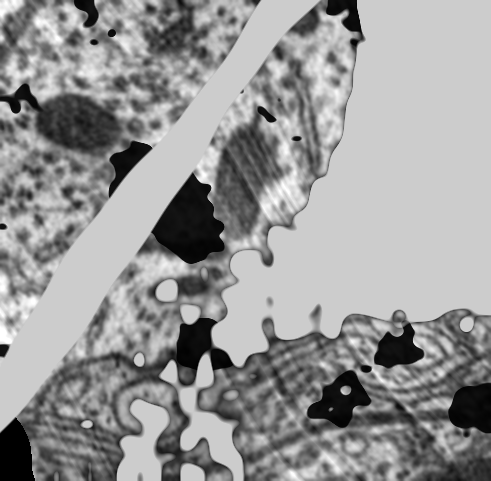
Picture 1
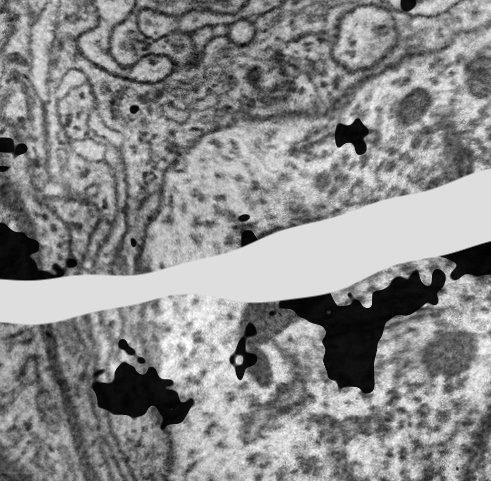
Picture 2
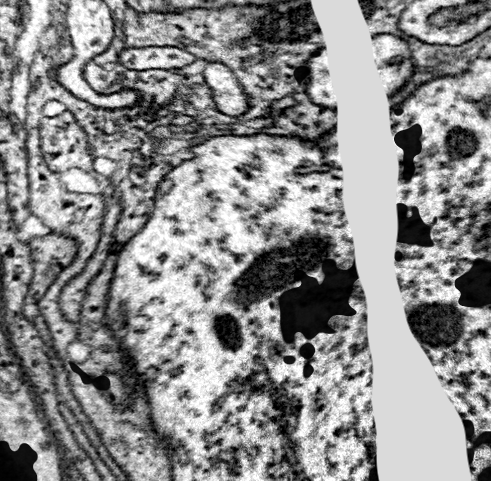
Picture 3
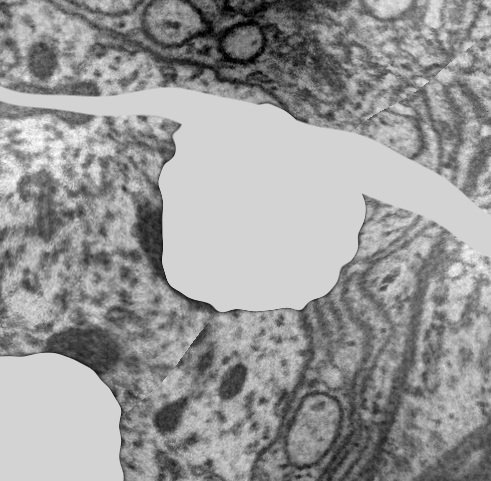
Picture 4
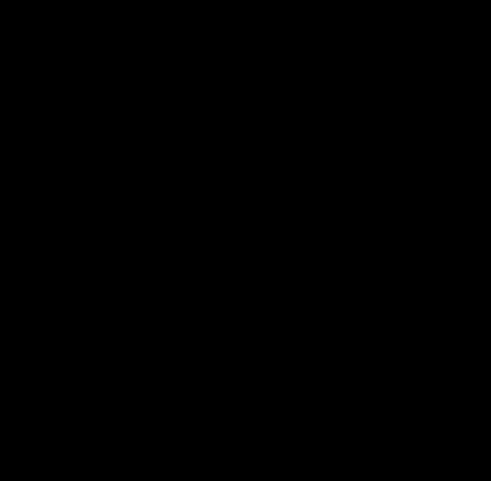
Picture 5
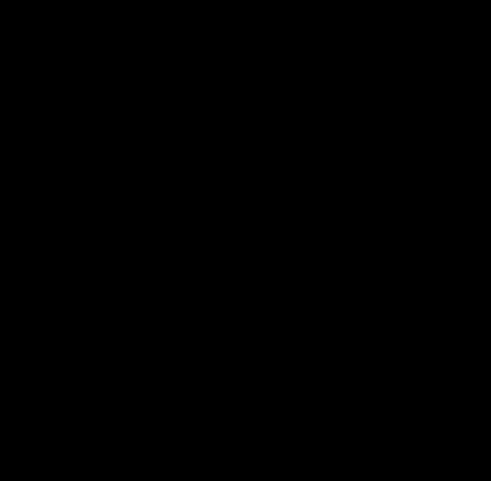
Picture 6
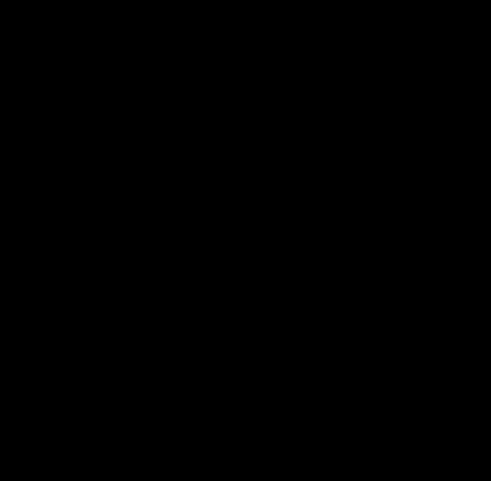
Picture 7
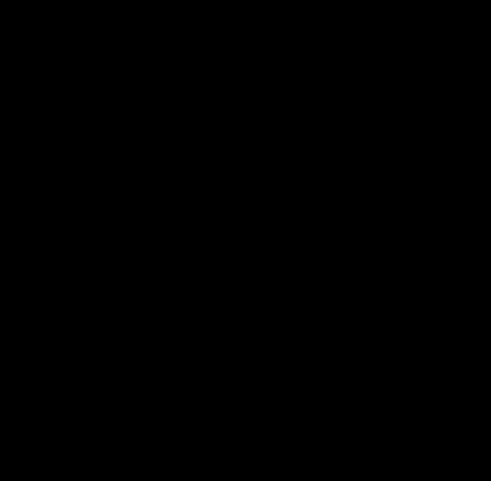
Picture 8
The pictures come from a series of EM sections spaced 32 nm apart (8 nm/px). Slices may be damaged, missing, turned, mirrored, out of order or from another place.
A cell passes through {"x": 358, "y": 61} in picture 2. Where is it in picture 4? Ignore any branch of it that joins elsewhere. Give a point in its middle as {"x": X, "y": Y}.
{"x": 172, "y": 22}

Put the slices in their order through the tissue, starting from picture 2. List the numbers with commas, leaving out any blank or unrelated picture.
2, 3, 4, 1

